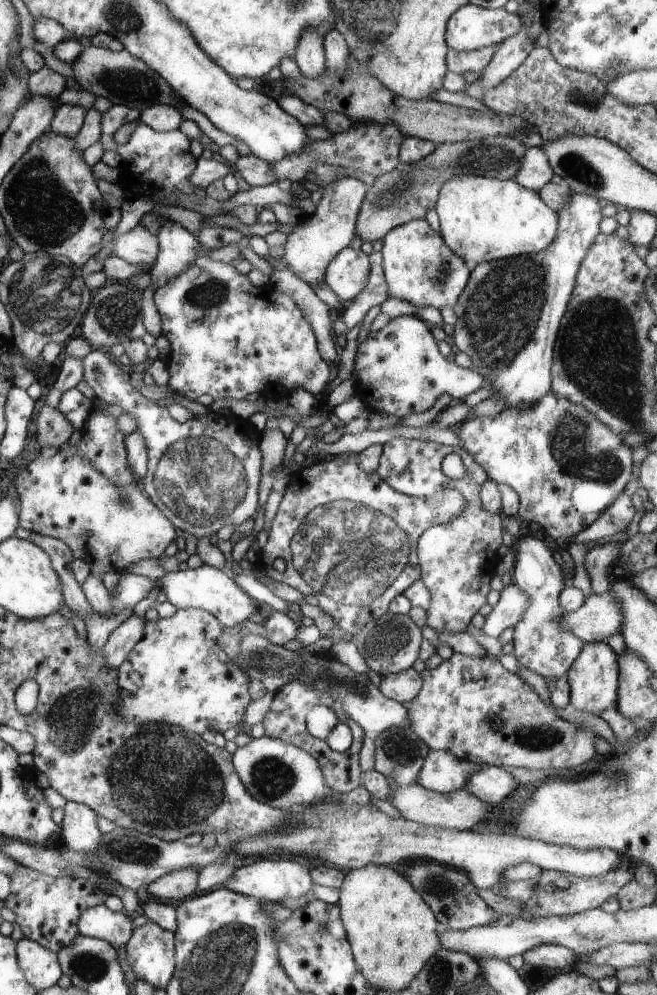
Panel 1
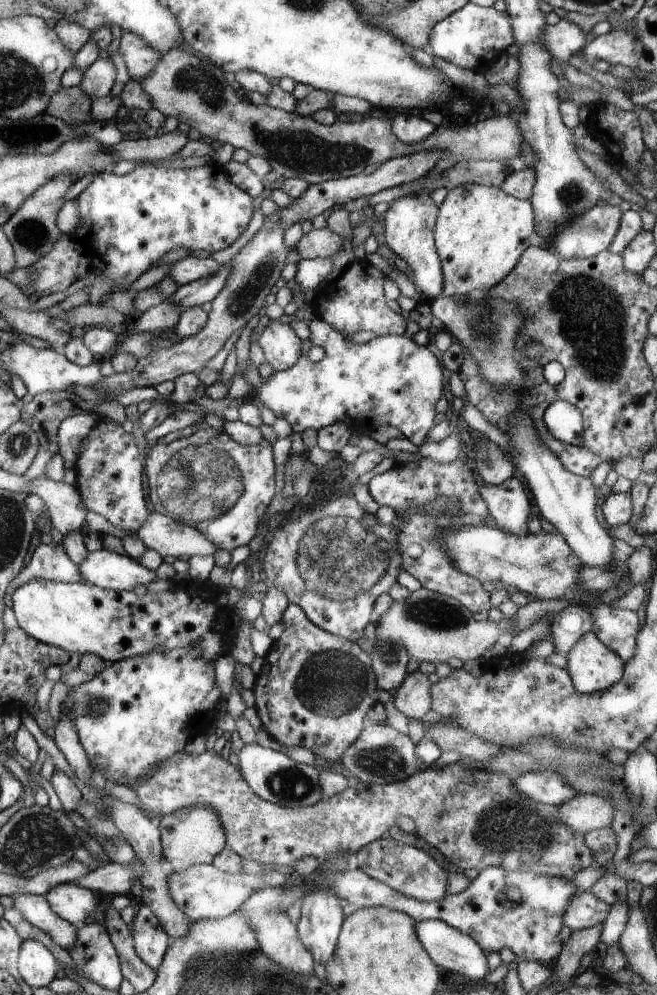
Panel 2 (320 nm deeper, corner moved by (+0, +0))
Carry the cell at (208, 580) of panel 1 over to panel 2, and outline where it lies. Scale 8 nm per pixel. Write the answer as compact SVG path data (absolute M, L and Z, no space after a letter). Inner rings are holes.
M107 547L89 552L76 566L86 582L115 591L133 589L136 584L148 586L156 576L132 557L108 551Z

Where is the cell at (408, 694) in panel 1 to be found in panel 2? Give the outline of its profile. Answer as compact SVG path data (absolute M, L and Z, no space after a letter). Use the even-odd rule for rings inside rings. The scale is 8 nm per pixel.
M420 671L406 675L402 684L397 688L395 696L391 700L393 710L400 711L407 718L418 720L426 719L433 714L434 699L431 693L431 683L427 675Z

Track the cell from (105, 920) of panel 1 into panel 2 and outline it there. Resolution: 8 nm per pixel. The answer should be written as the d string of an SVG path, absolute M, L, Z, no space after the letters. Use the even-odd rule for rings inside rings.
M74 883L52 887L44 898L54 914L73 925L86 920L89 915L101 909L91 890Z

